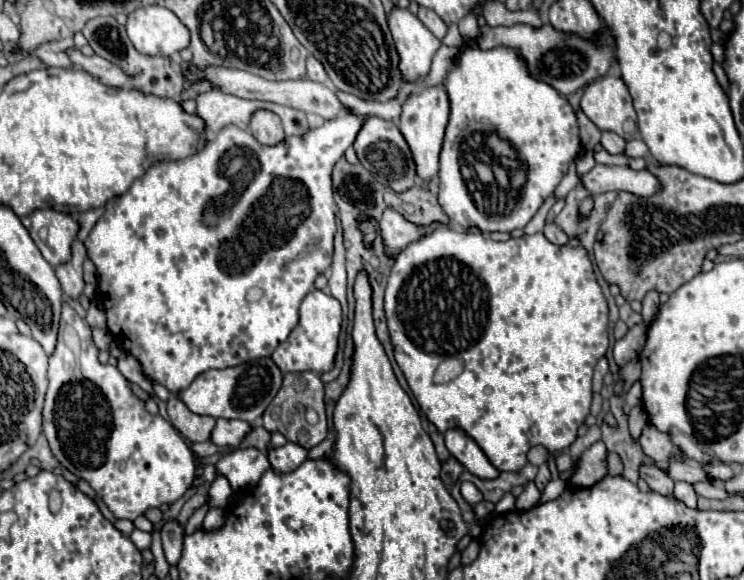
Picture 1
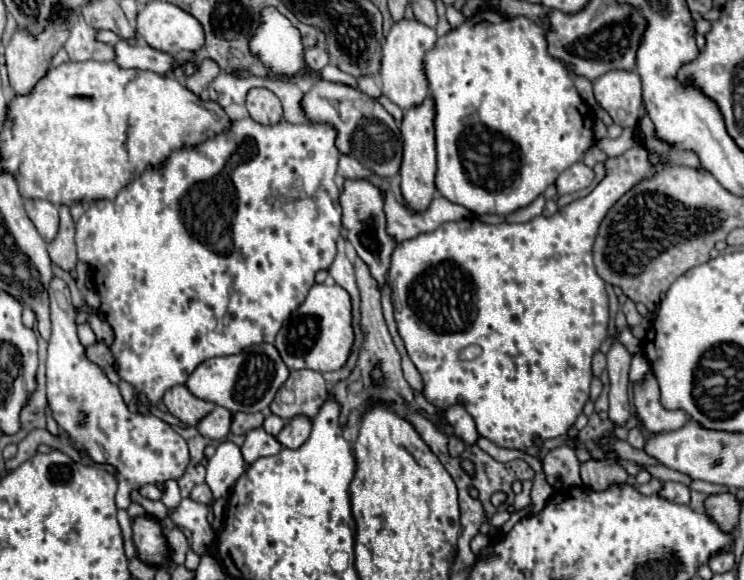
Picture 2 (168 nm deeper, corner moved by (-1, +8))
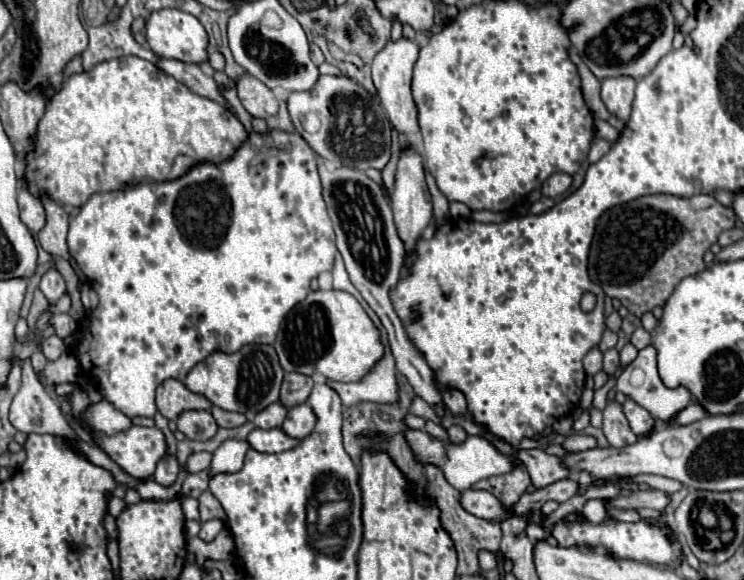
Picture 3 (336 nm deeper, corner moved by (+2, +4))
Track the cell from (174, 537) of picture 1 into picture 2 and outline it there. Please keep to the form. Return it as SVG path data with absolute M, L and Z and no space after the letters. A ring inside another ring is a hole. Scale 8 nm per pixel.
M169 480L169 482L163 484L163 498L161 498L161 502L167 506L169 512L173 512L179 506L181 496L179 496L179 486L177 486L175 480Z

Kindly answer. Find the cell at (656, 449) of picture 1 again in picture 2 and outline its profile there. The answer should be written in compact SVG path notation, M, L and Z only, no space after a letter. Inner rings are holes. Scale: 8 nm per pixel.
M651 372L643 384L633 386L633 392L635 392L637 416L651 434L673 432L679 430L683 424L687 424L689 416L683 410L665 410L659 404L659 386Z

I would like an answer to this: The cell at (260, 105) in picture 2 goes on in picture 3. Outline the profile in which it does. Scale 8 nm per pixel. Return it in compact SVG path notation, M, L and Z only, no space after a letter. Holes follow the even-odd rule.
M250 74L238 76L236 78L236 90L238 90L238 98L242 102L242 106L258 118L272 118L278 112L278 100L274 98L272 90L262 84L260 80L256 80Z

